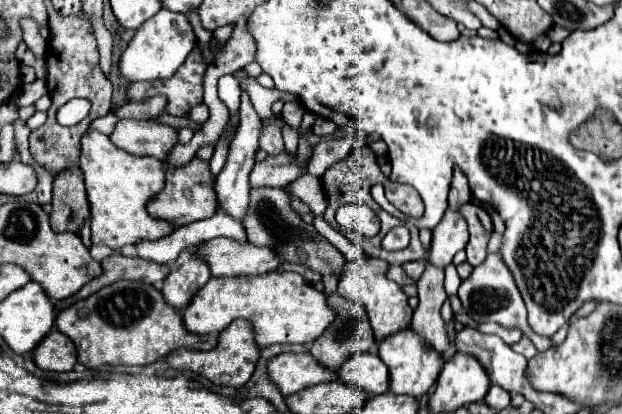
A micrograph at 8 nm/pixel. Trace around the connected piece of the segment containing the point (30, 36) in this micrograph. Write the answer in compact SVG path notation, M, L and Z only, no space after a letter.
M23 19L21 27L23 27L23 41L25 41L25 45L35 53L35 57L43 57L47 41L41 37L37 23L33 19Z

